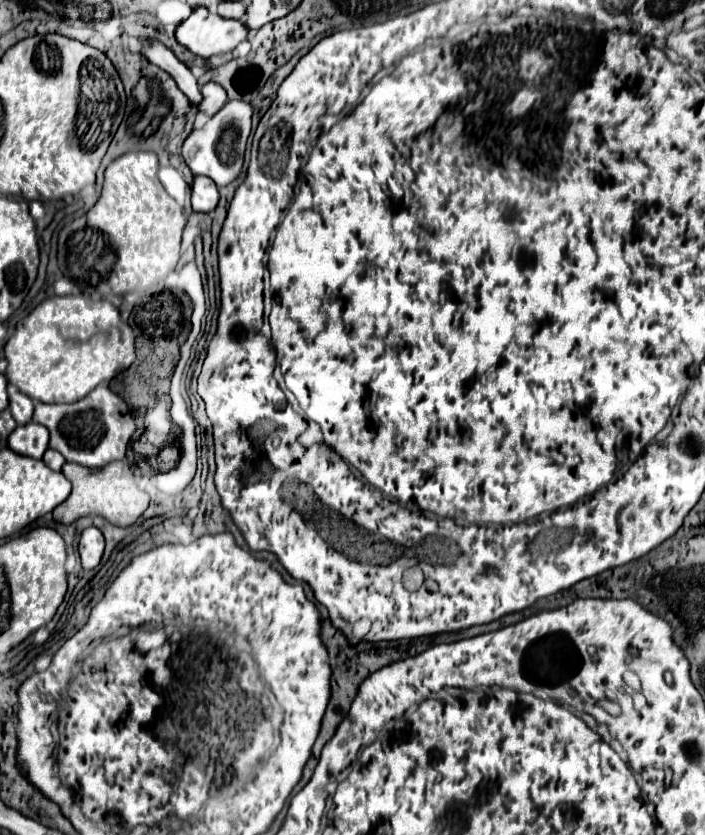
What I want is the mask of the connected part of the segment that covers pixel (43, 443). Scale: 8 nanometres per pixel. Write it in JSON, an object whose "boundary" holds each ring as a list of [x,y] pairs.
{"boundary":[[[30,422],[26,426],[18,426],[8,440],[8,448],[16,454],[30,456],[30,458],[42,458],[48,450],[48,430],[42,424]]]}

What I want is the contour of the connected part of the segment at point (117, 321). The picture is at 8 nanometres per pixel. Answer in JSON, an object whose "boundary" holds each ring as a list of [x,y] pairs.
{"boundary":[[[52,296],[38,304],[24,320],[18,322],[16,332],[4,346],[8,360],[6,378],[18,390],[36,402],[58,404],[76,402],[92,392],[100,382],[112,380],[118,372],[126,370],[136,358],[135,333],[128,322],[121,319],[120,311],[107,296],[84,298],[84,296]]]}

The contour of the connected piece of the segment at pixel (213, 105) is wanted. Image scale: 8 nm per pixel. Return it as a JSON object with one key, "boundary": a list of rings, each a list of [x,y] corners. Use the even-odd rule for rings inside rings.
{"boundary":[[[208,82],[200,88],[204,100],[202,100],[202,112],[208,114],[208,116],[214,116],[226,102],[228,102],[228,94],[222,86],[214,84],[214,82]]]}

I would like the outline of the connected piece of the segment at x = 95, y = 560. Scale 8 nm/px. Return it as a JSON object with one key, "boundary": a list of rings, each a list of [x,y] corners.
{"boundary":[[[90,526],[82,532],[80,538],[80,558],[82,558],[82,568],[92,570],[100,564],[102,554],[104,554],[104,536],[98,528]]]}

